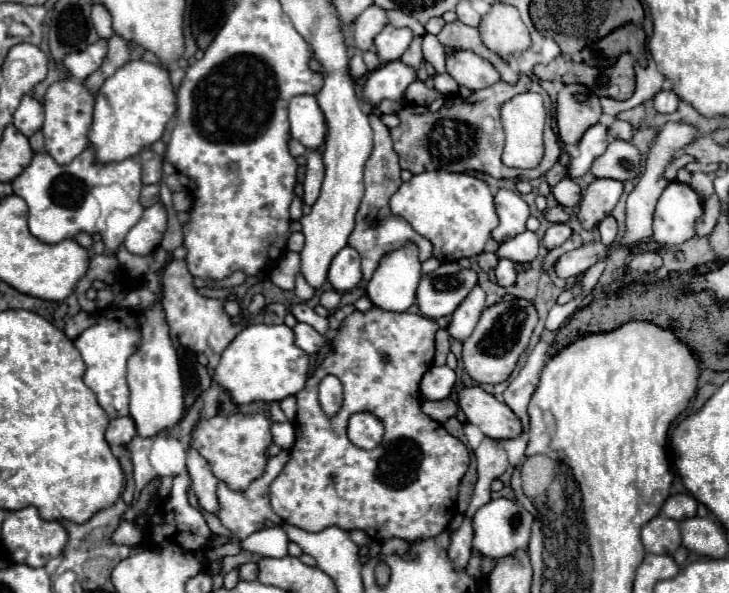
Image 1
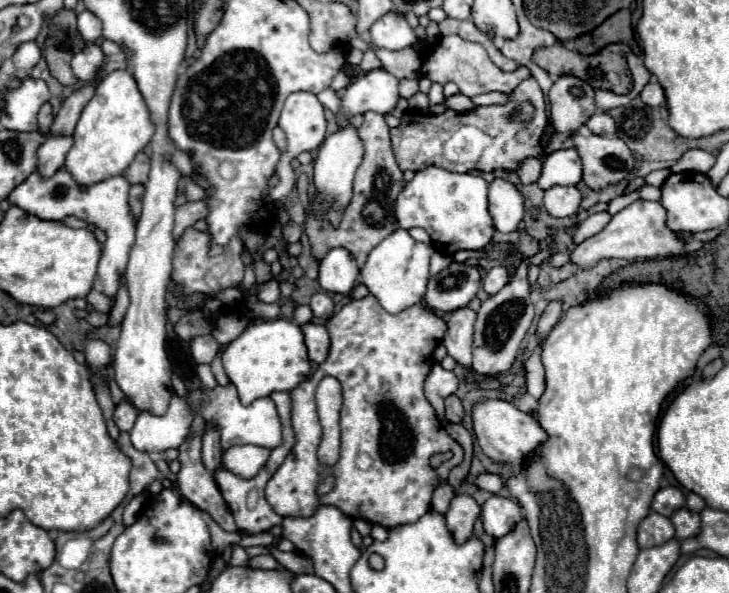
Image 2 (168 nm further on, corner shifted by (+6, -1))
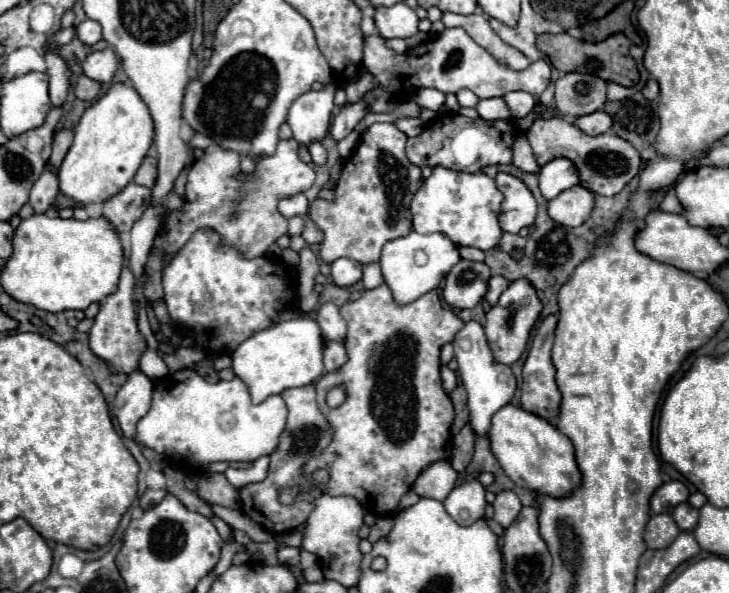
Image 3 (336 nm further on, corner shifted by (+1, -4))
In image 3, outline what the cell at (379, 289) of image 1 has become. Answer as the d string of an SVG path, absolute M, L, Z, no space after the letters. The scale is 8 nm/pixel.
M411 231L405 237L399 237L395 241L389 241L383 247L381 253L381 271L385 277L385 283L393 291L393 297L399 305L407 305L421 295L425 295L431 289L437 289L441 279L451 271L451 267L459 261L459 249L457 245L449 239L443 237L443 233L431 233L431 235L421 235L417 231Z

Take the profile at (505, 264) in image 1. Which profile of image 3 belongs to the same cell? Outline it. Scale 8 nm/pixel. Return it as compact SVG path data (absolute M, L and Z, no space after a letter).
M491 277L489 279L489 289L487 289L487 295L485 295L485 301L489 305L497 305L501 293L509 287L509 281L505 277Z

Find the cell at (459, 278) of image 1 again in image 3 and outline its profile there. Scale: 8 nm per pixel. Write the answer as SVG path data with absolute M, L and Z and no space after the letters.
M461 259L447 275L443 299L455 309L473 309L487 293L489 279L491 269L485 263Z

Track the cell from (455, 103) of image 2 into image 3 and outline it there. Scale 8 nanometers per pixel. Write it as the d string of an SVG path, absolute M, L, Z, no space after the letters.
M493 97L493 99L481 99L479 105L475 107L485 121L511 121L511 111L503 97Z

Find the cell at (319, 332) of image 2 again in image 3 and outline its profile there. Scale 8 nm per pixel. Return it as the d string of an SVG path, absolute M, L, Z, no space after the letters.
M327 341L323 355L325 355L323 361L325 361L325 371L327 371L327 373L343 367L345 361L347 361L345 345L343 345L343 343L337 343L337 341Z

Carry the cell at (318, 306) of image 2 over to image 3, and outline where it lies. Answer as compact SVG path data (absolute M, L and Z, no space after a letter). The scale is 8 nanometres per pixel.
M323 303L317 309L317 323L321 327L325 341L339 341L341 343L345 339L347 323L343 321L339 307L335 307L333 303Z

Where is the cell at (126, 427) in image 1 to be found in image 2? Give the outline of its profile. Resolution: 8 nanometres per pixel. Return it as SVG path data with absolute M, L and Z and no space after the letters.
M122 400L114 410L114 422L120 428L120 432L130 432L136 418L138 418L138 410L128 400Z

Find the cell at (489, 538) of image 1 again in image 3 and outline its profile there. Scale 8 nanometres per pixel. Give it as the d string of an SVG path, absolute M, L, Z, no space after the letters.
M501 491L497 493L493 507L495 507L495 515L493 515L495 521L501 523L501 527L509 527L521 511L521 501L513 491Z

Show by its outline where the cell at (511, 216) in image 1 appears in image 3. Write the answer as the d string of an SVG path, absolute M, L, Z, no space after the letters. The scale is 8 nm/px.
M497 173L495 183L505 195L499 213L501 229L507 233L519 233L519 229L531 227L537 217L537 201L527 185L509 173Z

